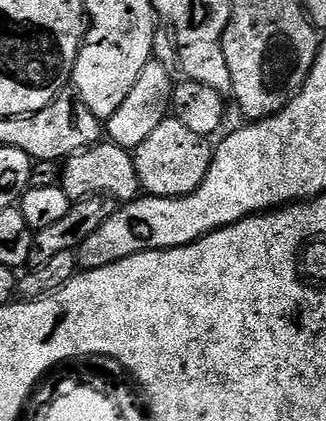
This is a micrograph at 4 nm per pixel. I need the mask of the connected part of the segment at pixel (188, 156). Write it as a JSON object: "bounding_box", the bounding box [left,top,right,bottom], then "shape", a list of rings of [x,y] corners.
{"bounding_box":[132,117,213,199],"shape":[[[169,117],[138,145],[133,154],[132,160],[138,173],[140,190],[145,196],[153,195],[163,199],[177,199],[186,197],[202,185],[206,173],[212,164],[213,148],[208,147],[209,140],[205,136],[193,133],[186,129],[182,121],[175,117]]]}

